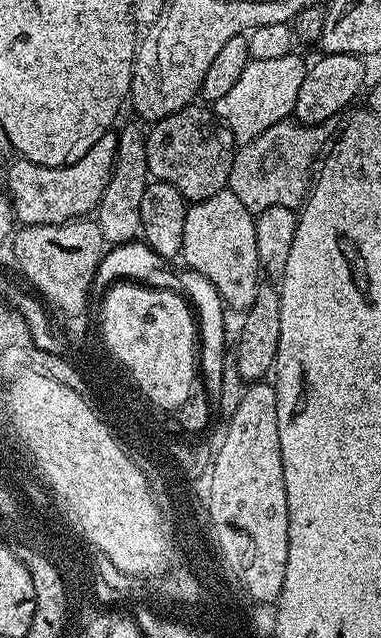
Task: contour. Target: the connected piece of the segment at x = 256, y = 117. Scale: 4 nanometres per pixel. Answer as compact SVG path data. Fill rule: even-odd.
M296 53L276 60L252 59L232 90L214 103L215 116L229 127L237 144L248 143L293 114L296 95L299 94L307 72L307 64Z

